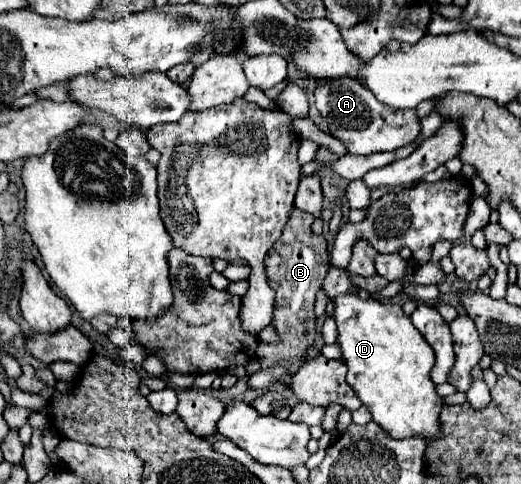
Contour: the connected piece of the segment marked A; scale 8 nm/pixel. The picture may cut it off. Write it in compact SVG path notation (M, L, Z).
M337 79L315 89L317 109L329 125L329 133L345 143L349 155L371 155L381 151L395 151L409 145L419 133L419 119L413 111L397 111L379 103L369 89L351 79Z

